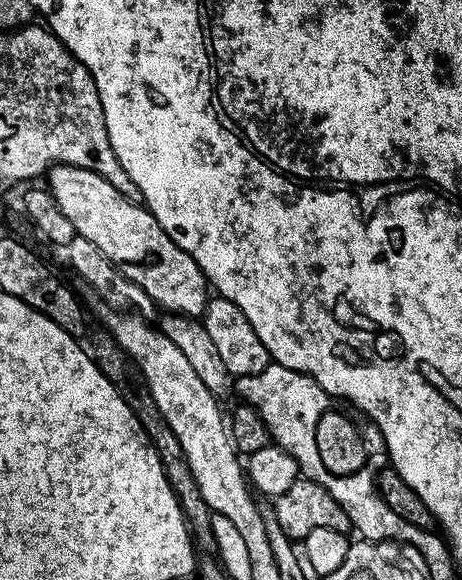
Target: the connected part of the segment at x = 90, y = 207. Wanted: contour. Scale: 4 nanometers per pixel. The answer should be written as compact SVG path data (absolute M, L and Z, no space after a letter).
M49 166L44 181L56 207L60 207L60 211L64 211L65 217L71 221L75 234L100 247L113 265L121 267L127 279L150 296L159 310L201 318L208 300L206 276L192 255L176 247L145 205L124 199L124 195L120 195L120 191L116 191L108 179L84 167Z

